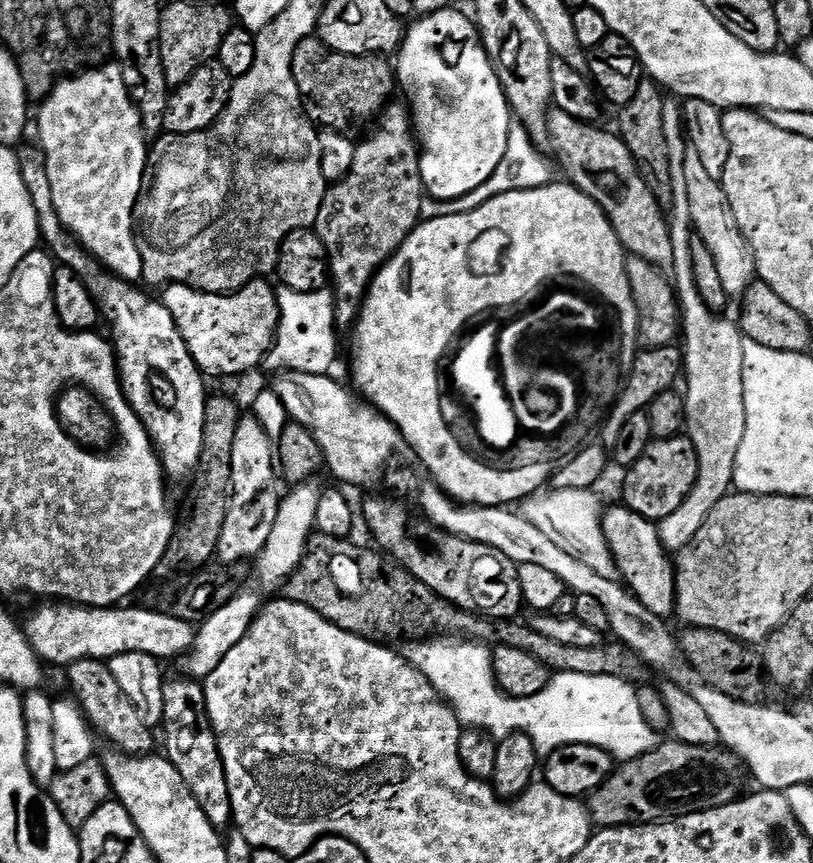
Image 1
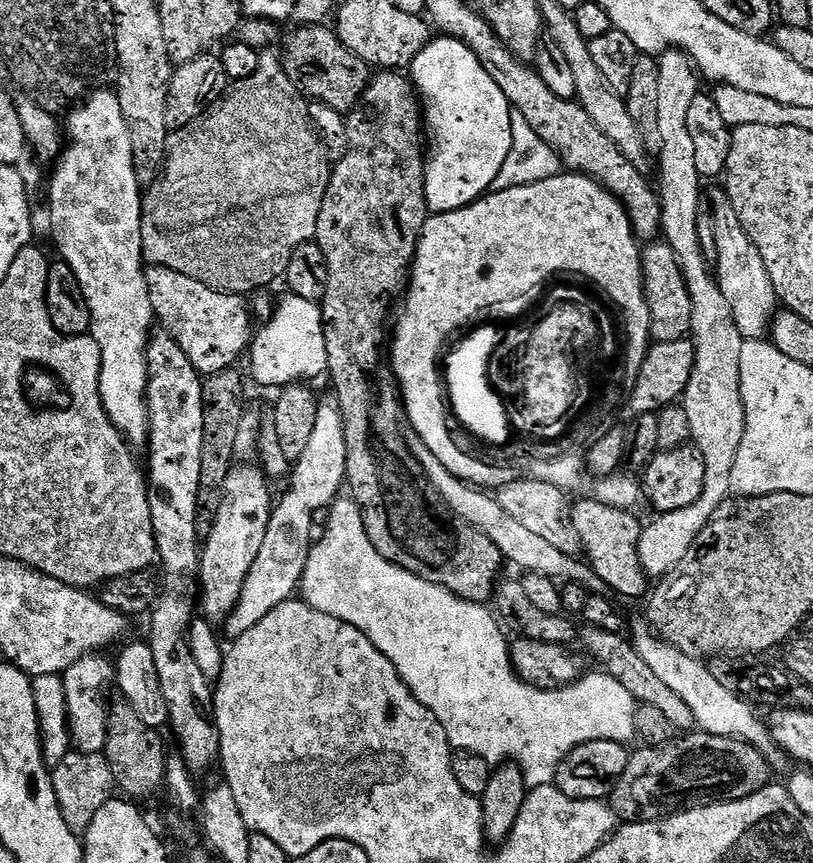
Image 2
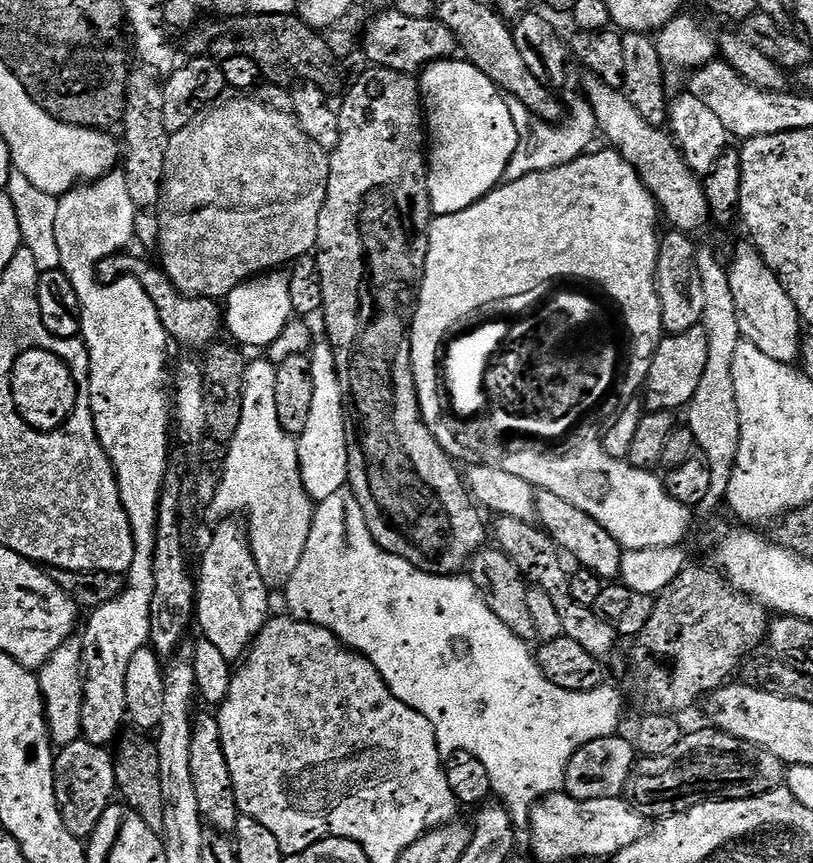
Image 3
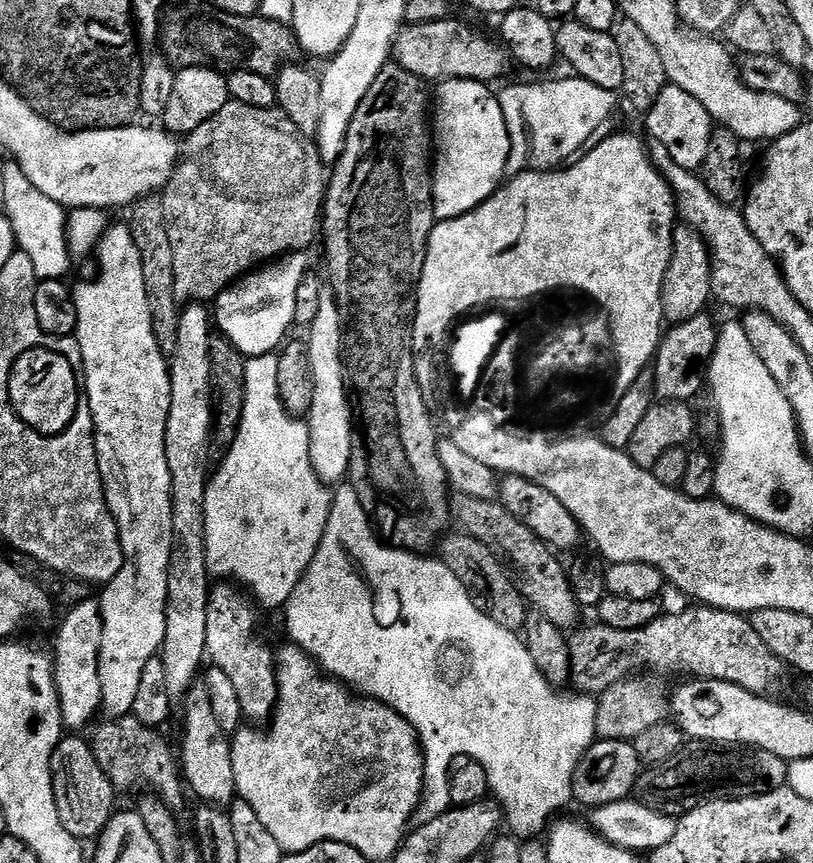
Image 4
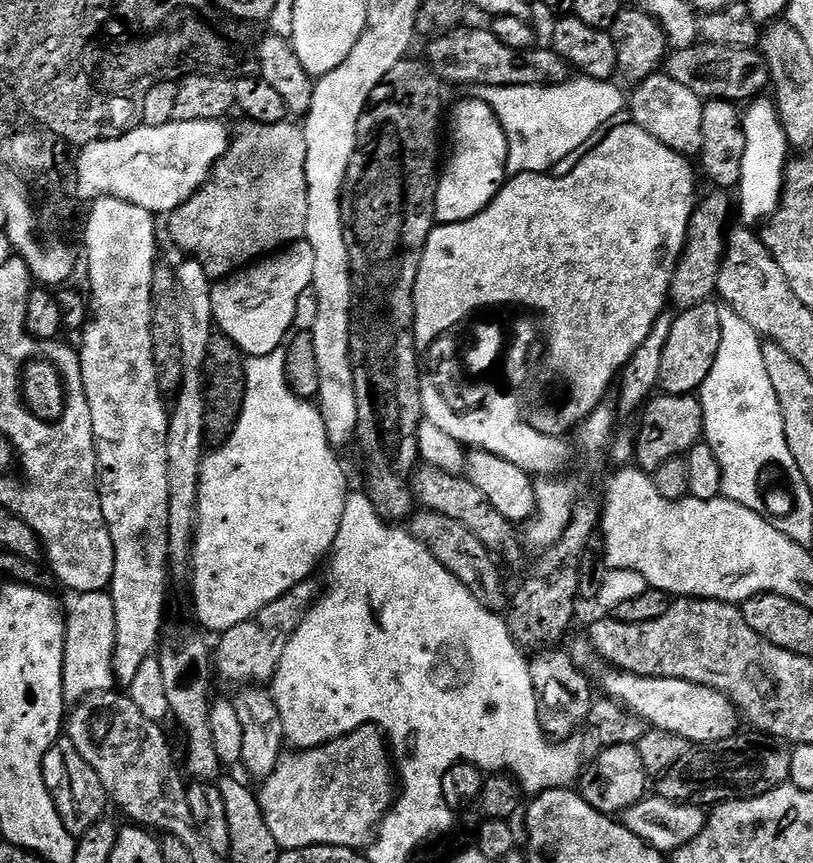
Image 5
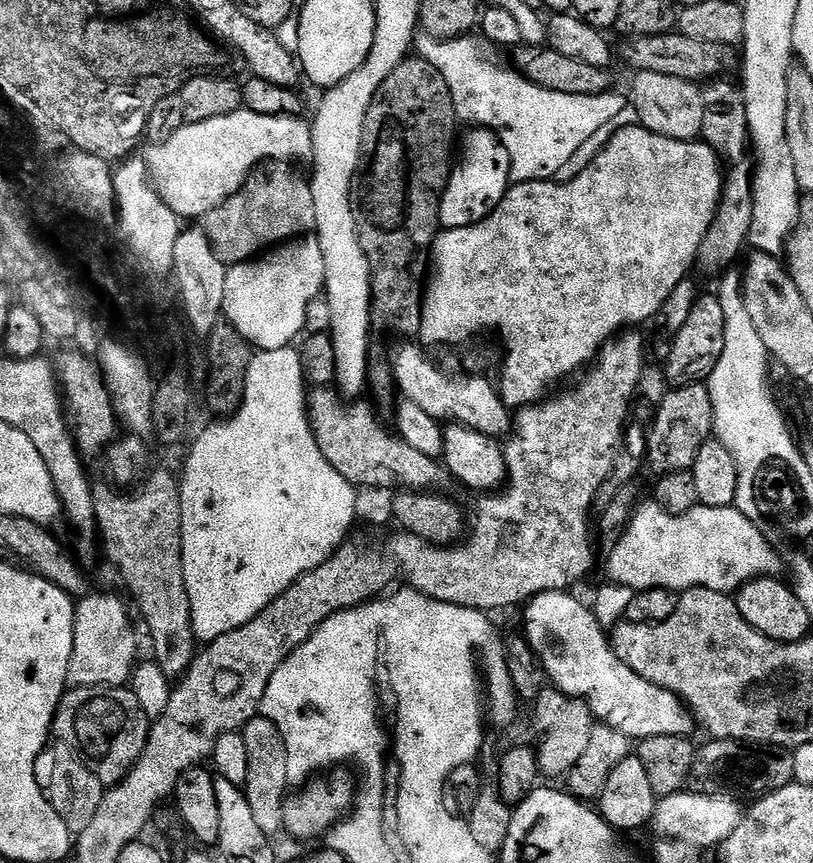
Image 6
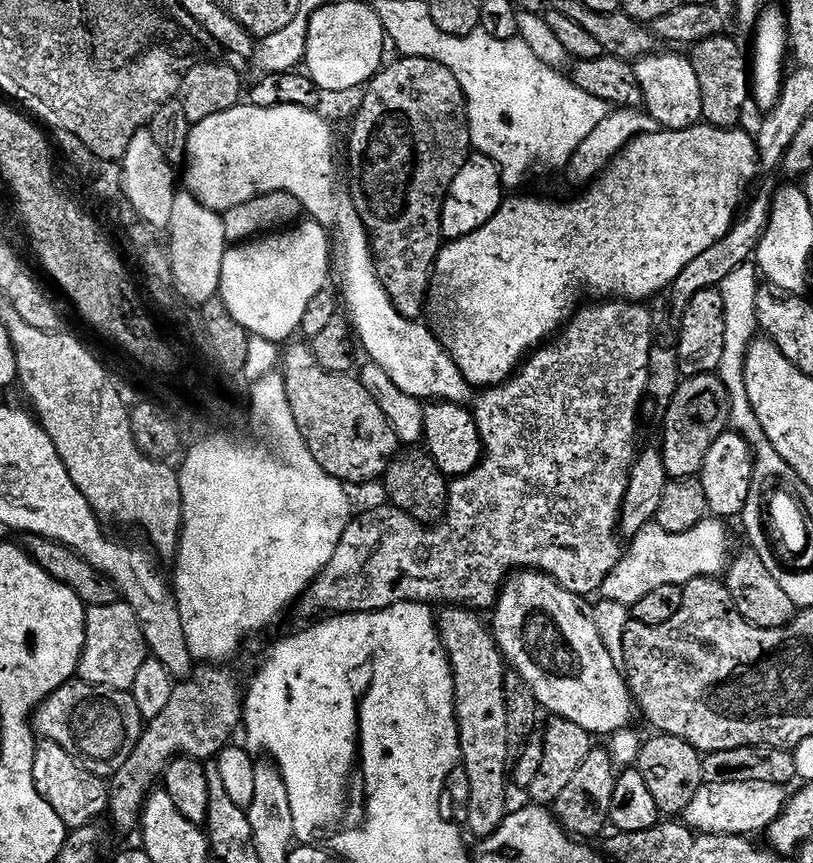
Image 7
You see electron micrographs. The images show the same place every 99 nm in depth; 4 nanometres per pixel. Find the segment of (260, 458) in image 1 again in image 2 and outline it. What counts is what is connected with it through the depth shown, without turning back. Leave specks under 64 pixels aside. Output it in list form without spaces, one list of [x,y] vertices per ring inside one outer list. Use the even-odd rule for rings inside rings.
[[[233,467],[224,480],[222,506],[200,553],[198,604],[203,619],[213,626],[223,625],[236,609],[246,576],[258,558],[258,550],[262,550],[262,538],[266,538],[266,526],[270,526],[274,507],[274,495],[261,469],[240,467]]]

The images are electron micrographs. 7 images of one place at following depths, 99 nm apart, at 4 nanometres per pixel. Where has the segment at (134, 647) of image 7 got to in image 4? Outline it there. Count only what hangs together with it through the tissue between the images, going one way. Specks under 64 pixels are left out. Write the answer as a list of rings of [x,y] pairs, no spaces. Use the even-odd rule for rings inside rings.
[[[91,598],[78,602],[64,614],[64,621],[56,632],[56,652],[51,653],[52,673],[56,679],[62,722],[69,733],[76,734],[88,723],[91,725],[97,719],[96,712],[98,716],[101,711],[102,682],[98,678],[98,650],[102,648],[100,601]]]

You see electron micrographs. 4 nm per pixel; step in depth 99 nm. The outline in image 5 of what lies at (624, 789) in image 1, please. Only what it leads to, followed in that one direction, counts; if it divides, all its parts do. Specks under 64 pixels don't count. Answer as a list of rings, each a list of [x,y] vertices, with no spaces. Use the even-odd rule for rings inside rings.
[[[737,734],[717,744],[706,744],[695,750],[689,750],[682,758],[678,758],[678,762],[674,762],[674,766],[670,766],[670,770],[666,770],[664,776],[655,781],[655,795],[673,800],[675,804],[715,806],[728,800],[752,800],[755,796],[761,796],[789,783],[791,751],[781,741],[771,736],[751,735]]]

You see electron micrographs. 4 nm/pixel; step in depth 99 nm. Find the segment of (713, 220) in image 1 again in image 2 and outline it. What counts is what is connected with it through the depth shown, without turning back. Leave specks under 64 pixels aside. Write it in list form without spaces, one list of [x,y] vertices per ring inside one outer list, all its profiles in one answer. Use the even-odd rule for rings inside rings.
[[[727,191],[711,193],[712,212],[714,218],[715,245],[717,260],[714,263],[716,280],[720,283],[722,295],[734,314],[734,322],[738,326],[738,334],[746,340],[763,340],[769,335],[772,317],[778,311],[776,291],[770,282],[770,274],[766,274],[766,262],[762,262],[762,254],[758,254],[758,246],[746,234],[742,222],[738,218],[738,210],[730,202]]]

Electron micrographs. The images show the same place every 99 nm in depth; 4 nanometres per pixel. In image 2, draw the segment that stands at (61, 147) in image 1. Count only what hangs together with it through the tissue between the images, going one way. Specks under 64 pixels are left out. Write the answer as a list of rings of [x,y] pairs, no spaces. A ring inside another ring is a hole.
[[[112,90],[93,95],[83,106],[69,111],[66,119],[66,136],[72,139],[72,145],[69,148],[67,145],[62,159],[55,165],[57,168],[52,176],[52,189],[48,192],[46,204],[52,211],[50,236],[56,239],[59,259],[68,264],[70,270],[74,270],[92,312],[90,334],[94,342],[98,342],[98,350],[102,350],[100,397],[106,414],[129,445],[144,446],[148,442],[148,342],[154,332],[154,317],[144,277],[146,261],[142,250],[142,185],[134,170],[130,132],[122,114],[122,106]]]

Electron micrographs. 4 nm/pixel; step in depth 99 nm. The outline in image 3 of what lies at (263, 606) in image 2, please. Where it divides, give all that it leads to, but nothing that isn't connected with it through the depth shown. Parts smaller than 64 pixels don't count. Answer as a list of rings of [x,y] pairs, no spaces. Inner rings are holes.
[[[320,342],[320,345],[317,343],[311,349],[310,359],[314,378],[314,399],[310,405],[306,430],[300,432],[296,444],[305,492],[313,502],[323,502],[330,498],[330,494],[338,494],[338,490],[347,485],[348,439],[344,421],[344,395],[331,346],[326,342]]]

